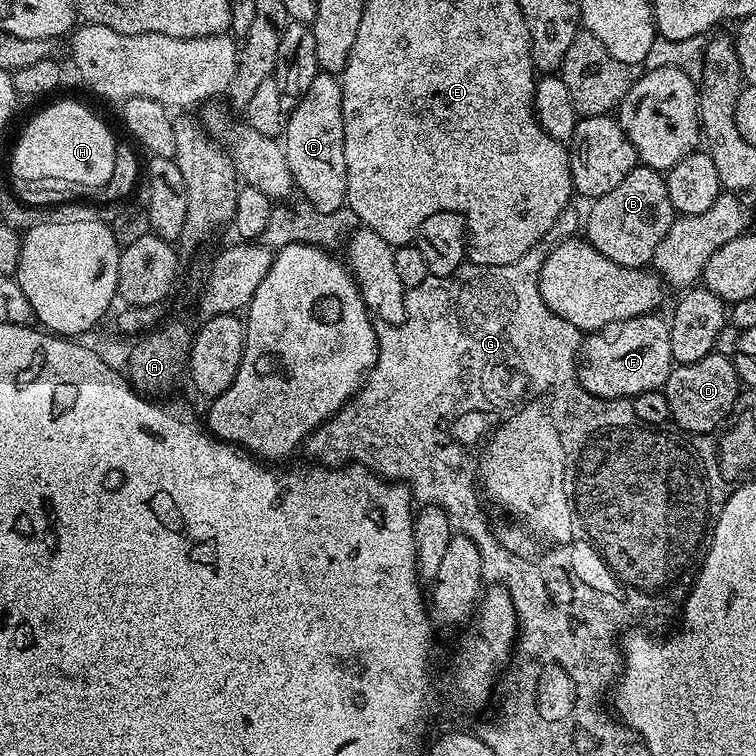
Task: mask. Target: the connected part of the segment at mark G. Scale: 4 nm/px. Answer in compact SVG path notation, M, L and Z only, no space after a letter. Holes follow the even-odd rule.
M537 246L522 254L518 262L506 266L464 262L456 272L446 277L429 275L422 286L407 289L404 293L406 318L395 330L385 331L388 333L380 336L376 365L368 373L360 391L326 423L315 428L306 441L306 449L316 459L313 461L317 465L343 468L353 464L385 480L407 484L408 491L421 505L436 504L446 510L453 529L478 546L482 554L485 581L508 591L518 621L518 639L510 664L512 673L508 681L502 684L502 690L508 693L508 712L516 712L516 708L528 708L528 712L537 709L540 714L547 713L551 702L556 700L556 696L549 696L547 692L564 692L568 700L560 700L560 704L596 704L592 696L596 696L600 688L611 689L619 681L622 675L622 652L619 647L612 648L612 636L618 635L623 628L632 630L637 626L648 626L644 624L652 624L655 620L668 620L675 612L677 615L696 581L692 564L696 564L696 552L700 552L696 522L689 528L676 528L676 508L660 508L660 504L656 504L656 476L640 476L640 448L648 452L648 444L652 444L652 452L656 452L656 438L660 432L655 427L641 425L631 399L603 400L580 385L578 357L582 333L570 326L566 318L558 318L558 314L554 314L546 302L542 302L540 271L545 255L545 249ZM556 424L576 424L576 428L584 428L584 452L580 452L580 448L572 448L572 456L576 456L576 476L580 476L580 512L574 512L574 500L568 500L568 496L556 496L556 492L548 496L548 492L544 492L548 484L560 484L560 480L568 480L568 476L560 476L560 432L556 432ZM492 476L520 476L520 484L524 484L524 488L540 488L540 496L532 492L532 500L520 500L520 496L524 496L524 488L472 488L472 484L480 484L480 480L492 480Z

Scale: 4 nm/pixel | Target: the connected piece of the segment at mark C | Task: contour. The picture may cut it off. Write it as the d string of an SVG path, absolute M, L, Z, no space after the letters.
M317 72L314 82L310 82L310 90L295 101L296 108L287 113L282 147L286 154L286 162L290 166L292 183L297 193L301 192L308 201L307 207L322 214L330 214L345 207L348 199L346 190L346 154L344 153L344 123L342 122L342 90L339 79L331 72Z

